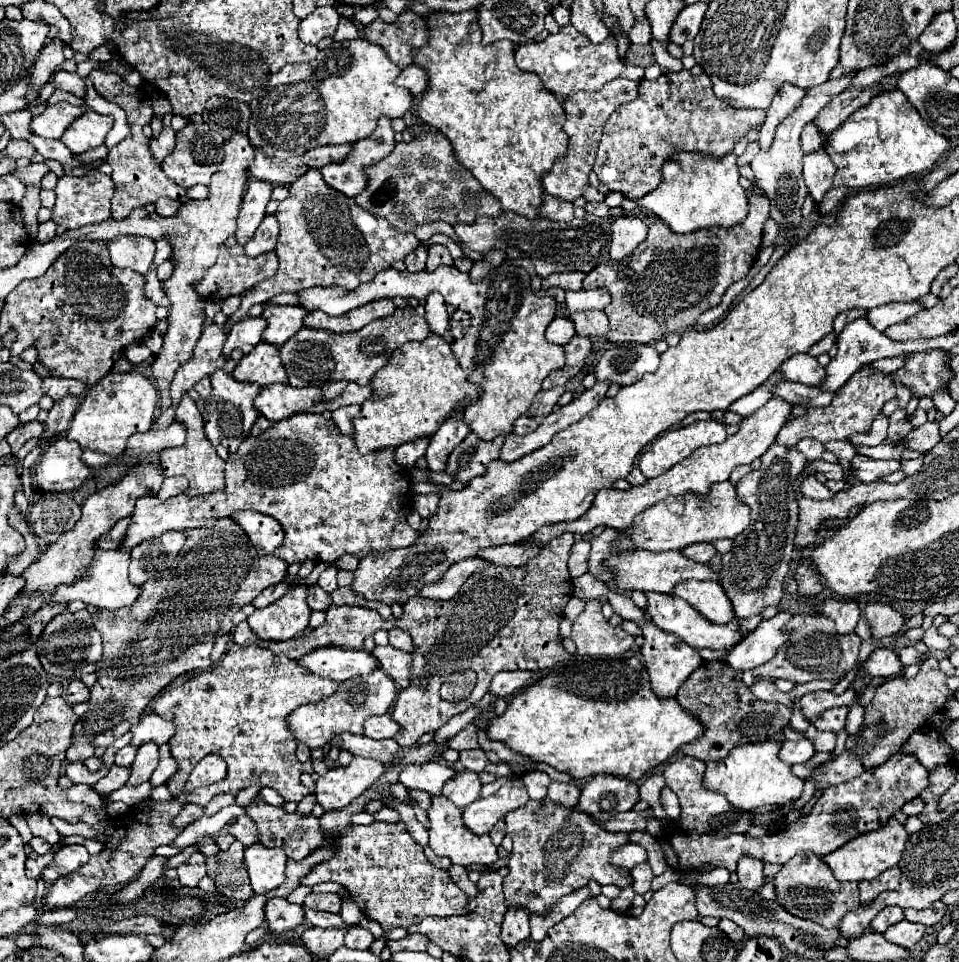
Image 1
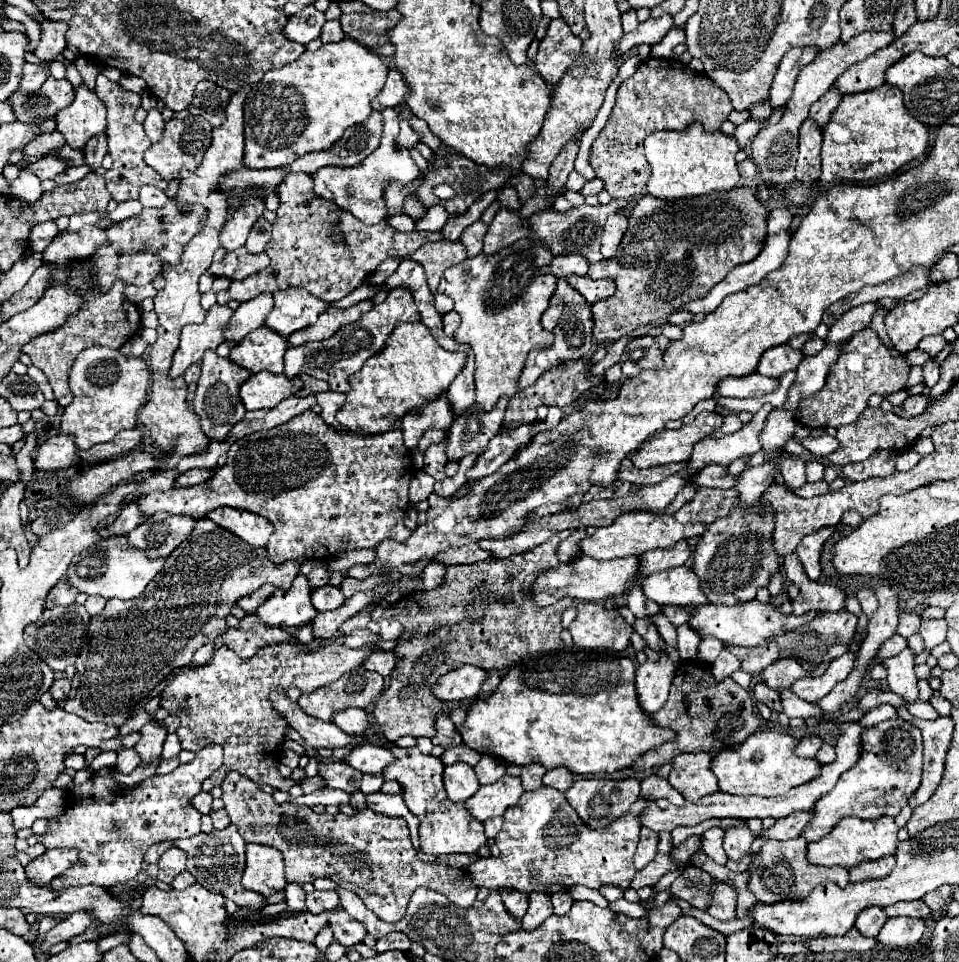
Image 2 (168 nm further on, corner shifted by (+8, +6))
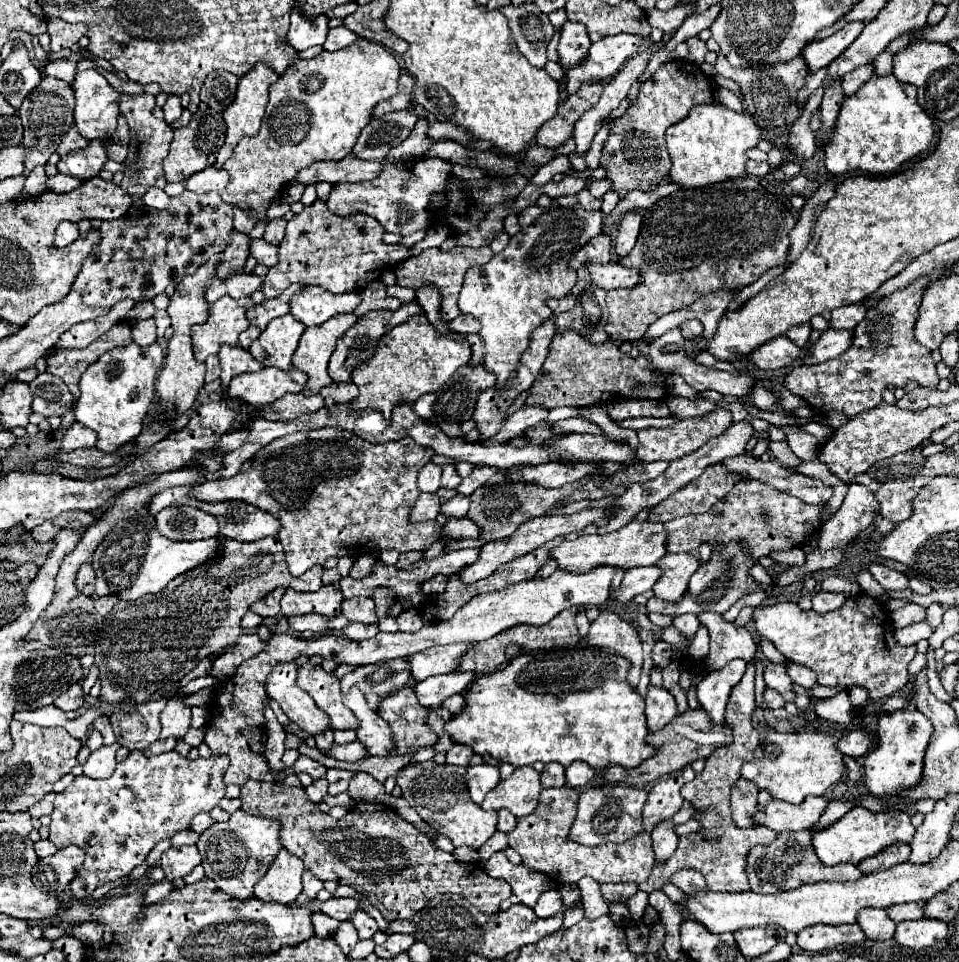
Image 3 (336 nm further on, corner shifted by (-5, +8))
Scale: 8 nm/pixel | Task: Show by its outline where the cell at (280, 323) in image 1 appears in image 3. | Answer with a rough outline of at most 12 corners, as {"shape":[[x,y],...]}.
{"shape":[[304,285],[290,315],[306,327],[352,313],[358,293],[334,295]]}

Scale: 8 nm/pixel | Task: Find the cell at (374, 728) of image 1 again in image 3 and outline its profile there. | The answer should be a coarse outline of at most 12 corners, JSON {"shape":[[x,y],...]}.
{"shape":[[302,665],[298,685],[330,717],[332,729],[358,729],[342,703],[338,677]]}

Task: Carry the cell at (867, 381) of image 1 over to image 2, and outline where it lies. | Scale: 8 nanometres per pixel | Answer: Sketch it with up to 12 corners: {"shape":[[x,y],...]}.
{"shape":[[871,327],[845,343],[825,387],[799,401],[811,429],[849,425],[911,367]]}

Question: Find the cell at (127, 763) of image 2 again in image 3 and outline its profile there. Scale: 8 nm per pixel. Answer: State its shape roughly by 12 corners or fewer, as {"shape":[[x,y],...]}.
{"shape":[[176,739],[154,741],[144,749],[146,757],[172,751]]}

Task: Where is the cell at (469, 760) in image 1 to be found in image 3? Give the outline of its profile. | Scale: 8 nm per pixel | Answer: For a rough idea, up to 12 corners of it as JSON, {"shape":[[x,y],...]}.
{"shape":[[454,745],[446,753],[446,763],[468,767],[472,747]]}

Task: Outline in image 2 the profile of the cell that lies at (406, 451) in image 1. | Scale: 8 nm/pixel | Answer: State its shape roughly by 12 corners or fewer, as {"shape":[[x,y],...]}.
{"shape":[[449,399],[411,409],[401,419],[405,447],[417,449],[429,429],[455,421]]}

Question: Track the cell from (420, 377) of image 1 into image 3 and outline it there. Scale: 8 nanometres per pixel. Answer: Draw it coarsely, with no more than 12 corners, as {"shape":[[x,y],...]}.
{"shape":[[424,315],[352,371],[354,411],[390,417],[470,363]]}

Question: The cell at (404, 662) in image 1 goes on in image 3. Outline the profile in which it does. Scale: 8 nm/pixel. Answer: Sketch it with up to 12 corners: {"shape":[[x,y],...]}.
{"shape":[[350,623],[344,635],[364,641],[378,633],[378,625]]}

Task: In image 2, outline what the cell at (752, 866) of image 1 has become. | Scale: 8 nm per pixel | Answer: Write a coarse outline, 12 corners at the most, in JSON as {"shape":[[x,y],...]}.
{"shape":[[747,825],[725,829],[723,849],[737,861],[753,843]]}

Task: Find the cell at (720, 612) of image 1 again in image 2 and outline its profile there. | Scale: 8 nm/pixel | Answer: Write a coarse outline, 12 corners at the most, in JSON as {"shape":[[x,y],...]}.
{"shape":[[681,565],[641,581],[659,605],[705,605],[695,573]]}

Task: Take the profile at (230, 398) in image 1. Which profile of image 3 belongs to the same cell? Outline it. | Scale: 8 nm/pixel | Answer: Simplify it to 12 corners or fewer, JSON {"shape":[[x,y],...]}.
{"shape":[[220,347],[222,391],[230,407],[248,407],[226,397],[230,381],[262,365],[242,347]]}

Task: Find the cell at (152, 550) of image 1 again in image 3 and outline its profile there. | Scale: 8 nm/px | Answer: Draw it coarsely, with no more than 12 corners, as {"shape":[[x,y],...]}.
{"shape":[[194,507],[156,515],[160,535],[174,541],[218,537],[214,515]]}

